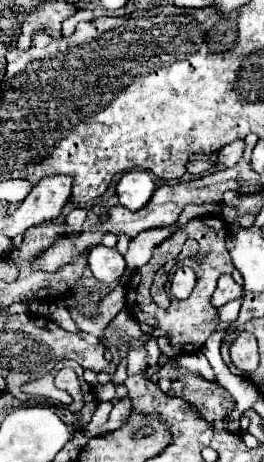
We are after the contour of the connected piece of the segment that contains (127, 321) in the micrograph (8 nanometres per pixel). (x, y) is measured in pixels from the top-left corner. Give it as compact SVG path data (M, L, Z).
M120 311L104 329L104 341L108 341L110 345L114 345L118 349L120 355L120 363L118 363L118 371L116 377L112 379L114 385L124 383L126 381L126 367L128 367L128 345L136 339L142 339L144 333L140 331L138 321L128 313L128 311Z

